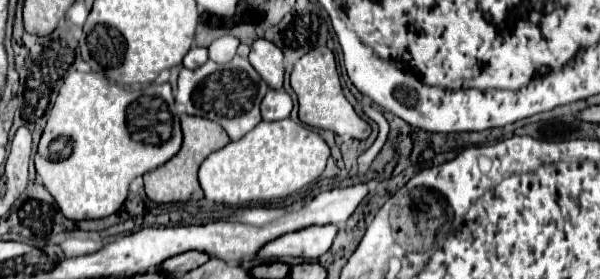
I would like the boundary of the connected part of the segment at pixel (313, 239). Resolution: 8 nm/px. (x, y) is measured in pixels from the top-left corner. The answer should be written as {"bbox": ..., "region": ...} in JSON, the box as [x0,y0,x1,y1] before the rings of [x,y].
{"bbox":[255,224,337,260],"region":[[[333,224],[309,226],[303,230],[297,230],[295,234],[283,234],[283,238],[269,242],[255,258],[279,260],[285,256],[299,256],[305,260],[317,260],[331,248],[335,234],[337,234],[337,226]]]}

